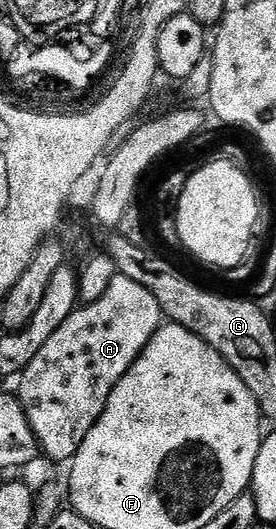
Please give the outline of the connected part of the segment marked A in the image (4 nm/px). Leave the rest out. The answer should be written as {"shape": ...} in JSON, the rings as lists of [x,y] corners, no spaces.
{"shape":[[[117,275],[98,303],[80,305],[50,335],[42,351],[30,359],[18,377],[20,406],[43,456],[52,461],[71,462],[78,447],[82,447],[82,439],[90,435],[90,427],[98,423],[110,391],[118,387],[122,375],[130,371],[164,320],[158,299],[142,283]]]}

